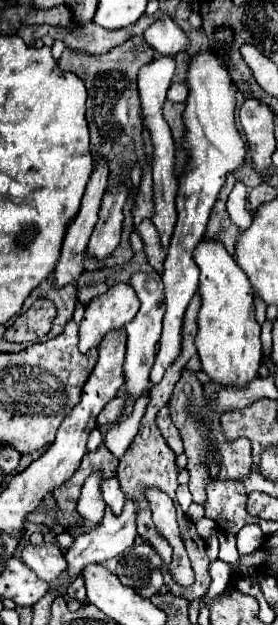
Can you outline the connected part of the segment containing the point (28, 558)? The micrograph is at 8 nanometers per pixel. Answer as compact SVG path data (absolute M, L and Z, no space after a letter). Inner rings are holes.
M28 542L22 550L22 562L32 568L44 582L52 582L66 570L64 554L60 552L58 544L52 542L42 542L40 546Z

